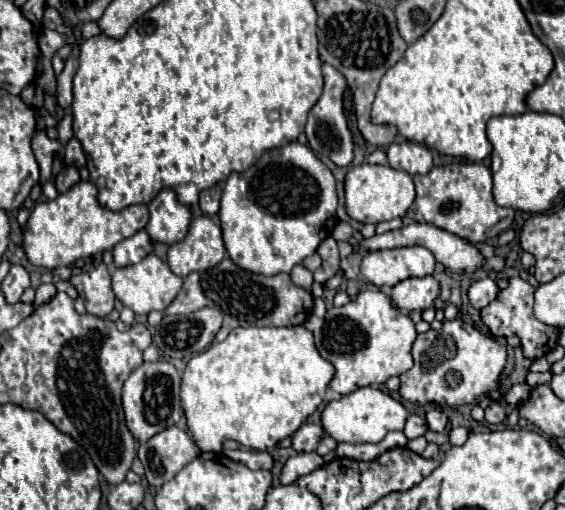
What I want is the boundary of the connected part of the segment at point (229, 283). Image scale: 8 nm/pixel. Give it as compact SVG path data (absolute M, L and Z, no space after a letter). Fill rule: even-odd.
M225 256L215 268L205 272L193 272L183 280L179 296L165 310L169 314L189 314L199 308L217 308L229 318L229 332L237 326L297 326L303 324L313 312L313 296L309 290L295 286L289 274L261 276L247 272Z

